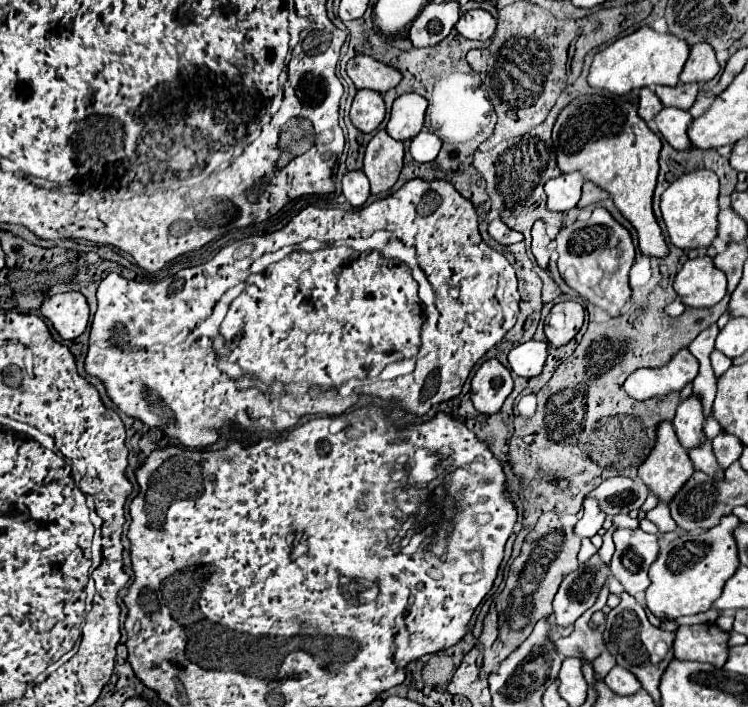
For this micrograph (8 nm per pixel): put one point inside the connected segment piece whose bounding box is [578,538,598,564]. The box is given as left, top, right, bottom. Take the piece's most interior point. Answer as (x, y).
(587, 550)

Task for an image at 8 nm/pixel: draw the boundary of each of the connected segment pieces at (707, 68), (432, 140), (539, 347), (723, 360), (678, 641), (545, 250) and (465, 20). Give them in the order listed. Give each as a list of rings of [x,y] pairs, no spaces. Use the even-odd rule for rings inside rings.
[[[694,44],[690,46],[690,56],[680,74],[680,82],[708,82],[718,74],[718,70],[720,64],[716,62],[712,46]]]
[[[422,130],[418,136],[412,138],[410,154],[416,162],[432,162],[438,156],[440,146],[442,146],[442,142],[436,134]]]
[[[528,340],[528,342],[518,344],[516,348],[510,350],[508,364],[510,364],[510,370],[516,372],[518,376],[530,378],[530,376],[538,376],[542,372],[546,356],[548,356],[546,342]]]
[[[714,349],[710,355],[711,365],[715,375],[721,376],[732,365],[732,359],[728,358],[722,352]]]
[[[694,624],[680,626],[674,638],[674,658],[708,662],[722,668],[728,650],[728,632],[720,630],[716,624]]]
[[[536,222],[532,226],[532,254],[534,254],[534,258],[542,270],[548,270],[548,258],[552,252],[550,244],[552,244],[552,240],[546,234],[544,222]]]
[[[476,8],[462,12],[460,20],[456,22],[456,30],[470,40],[488,40],[496,30],[496,20],[486,10]]]

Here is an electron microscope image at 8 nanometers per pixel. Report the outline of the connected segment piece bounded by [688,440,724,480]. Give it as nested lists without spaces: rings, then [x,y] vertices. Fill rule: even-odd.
[[[706,440],[704,446],[690,450],[688,456],[694,462],[696,470],[700,470],[700,472],[704,472],[704,474],[708,474],[710,478],[716,478],[716,480],[724,478],[724,472],[718,470],[718,464],[714,462],[714,454],[710,454],[710,440]]]

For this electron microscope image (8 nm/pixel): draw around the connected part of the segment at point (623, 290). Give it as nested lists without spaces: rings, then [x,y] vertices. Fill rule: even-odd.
[[[596,208],[584,222],[564,226],[556,236],[558,270],[564,282],[584,300],[602,308],[610,316],[618,316],[630,298],[628,272],[634,262],[634,242],[630,232],[618,224],[606,208]]]

